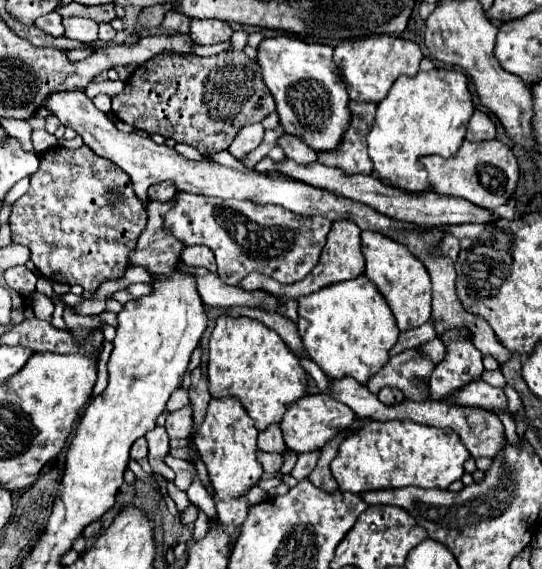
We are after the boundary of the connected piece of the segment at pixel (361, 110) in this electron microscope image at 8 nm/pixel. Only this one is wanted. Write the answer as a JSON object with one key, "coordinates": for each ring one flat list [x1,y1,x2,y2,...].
{"coordinates":[[349,101,351,119,337,151,319,151,317,161,329,167,339,167,347,175,371,173,373,163,367,155,367,135,375,121,377,103]]}

